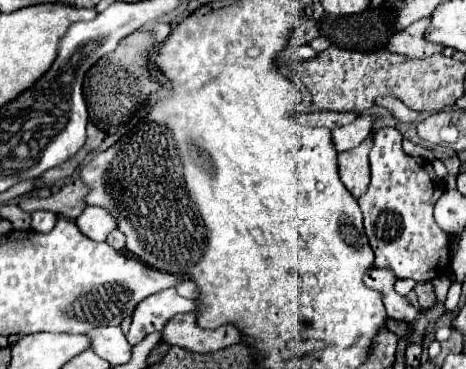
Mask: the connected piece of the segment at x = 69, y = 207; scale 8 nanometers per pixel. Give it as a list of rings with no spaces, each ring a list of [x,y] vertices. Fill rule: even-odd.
[[[76,180],[76,182],[70,182],[66,184],[60,192],[52,194],[50,198],[26,198],[26,200],[20,200],[20,208],[24,212],[34,212],[34,210],[50,210],[54,214],[60,214],[60,216],[66,216],[66,218],[78,218],[84,208],[86,208],[86,184],[82,184],[82,180]]]

